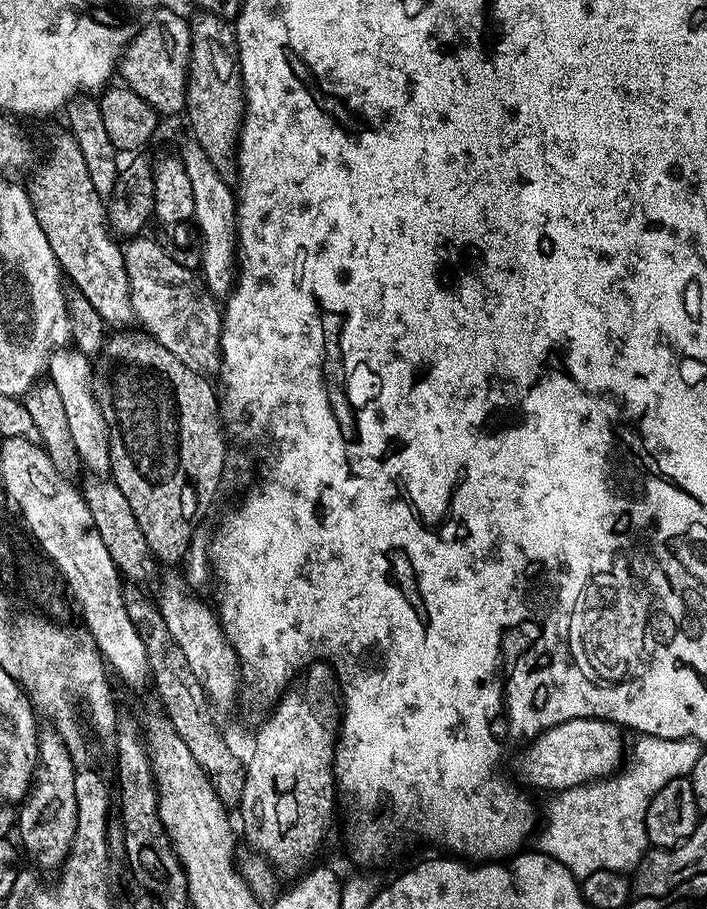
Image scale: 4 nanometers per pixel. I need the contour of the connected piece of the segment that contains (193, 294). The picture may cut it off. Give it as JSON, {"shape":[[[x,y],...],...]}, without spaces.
{"shape":[[[129,239],[124,248],[133,317],[144,323],[142,328],[147,335],[166,346],[174,358],[182,358],[190,370],[201,374],[219,373],[222,312],[217,297],[208,291],[193,269],[178,263],[167,247],[164,249],[152,240],[142,239]]]}

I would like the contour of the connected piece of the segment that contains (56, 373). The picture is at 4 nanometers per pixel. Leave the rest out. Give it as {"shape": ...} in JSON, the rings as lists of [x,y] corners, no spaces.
{"shape":[[[75,348],[56,349],[48,359],[47,377],[56,386],[63,401],[70,436],[77,450],[81,465],[96,476],[111,473],[109,458],[108,427],[97,404],[94,383],[94,368],[91,359]]]}

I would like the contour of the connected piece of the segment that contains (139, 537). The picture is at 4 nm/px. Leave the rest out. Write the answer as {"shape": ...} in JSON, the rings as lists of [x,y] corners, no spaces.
{"shape":[[[88,478],[82,493],[86,506],[89,507],[91,517],[94,518],[98,531],[106,542],[106,548],[110,557],[116,563],[117,568],[129,581],[148,580],[152,576],[153,552],[148,549],[146,538],[142,534],[142,526],[138,518],[134,518],[134,510],[130,510],[130,502],[126,502],[126,494],[118,490],[115,480],[111,478]]]}

